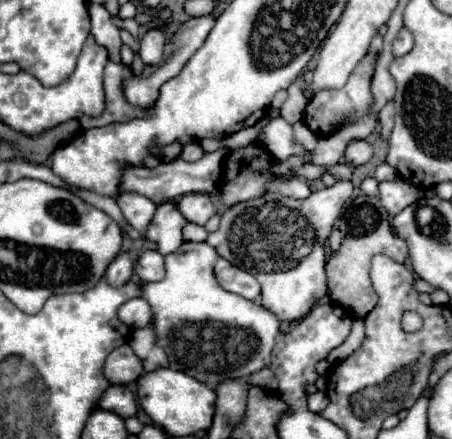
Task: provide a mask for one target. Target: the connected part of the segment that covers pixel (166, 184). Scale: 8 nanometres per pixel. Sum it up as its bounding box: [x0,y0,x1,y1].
[119,150,227,204]

